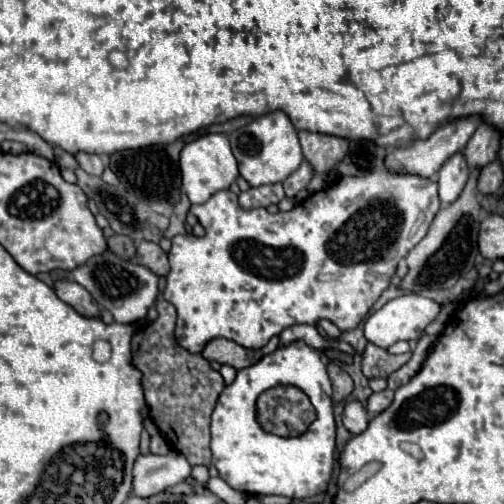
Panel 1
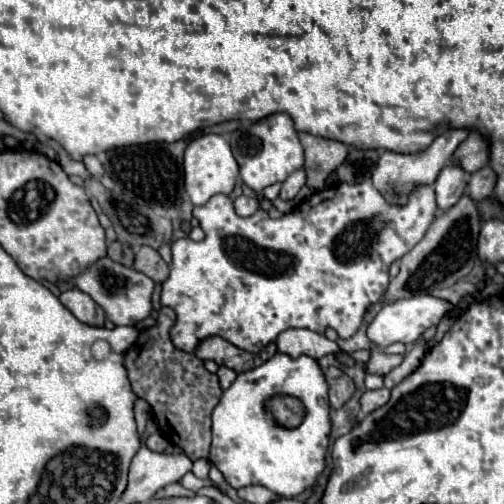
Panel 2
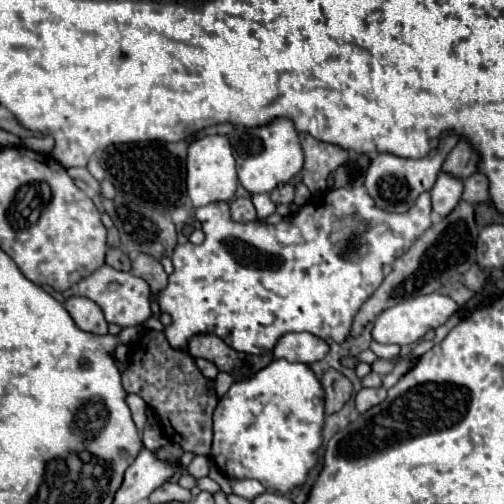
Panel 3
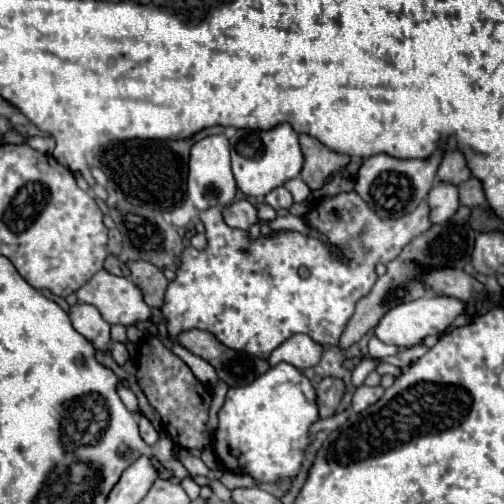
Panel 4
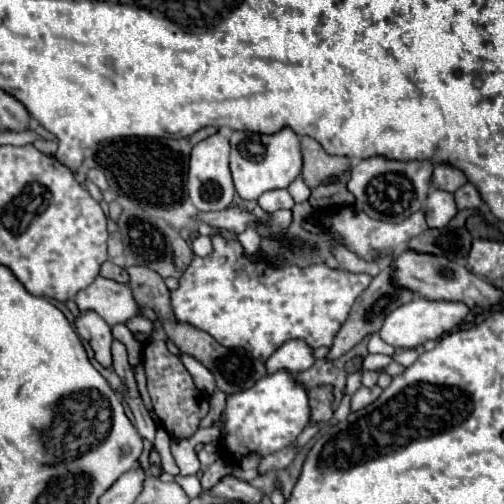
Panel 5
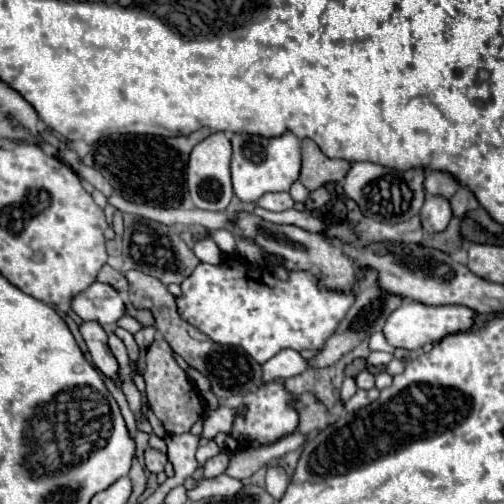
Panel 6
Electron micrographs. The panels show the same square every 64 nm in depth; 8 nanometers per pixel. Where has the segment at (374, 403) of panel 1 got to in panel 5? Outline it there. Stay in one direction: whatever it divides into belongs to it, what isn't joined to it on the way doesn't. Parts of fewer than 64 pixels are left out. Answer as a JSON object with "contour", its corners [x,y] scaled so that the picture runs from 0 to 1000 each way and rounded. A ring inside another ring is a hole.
{"contour":[[[742,766],[742,770],[714,770],[702,786],[698,786],[698,817],[714,813],[714,810],[726,810],[730,802],[738,802],[750,786],[754,786],[754,766]]]}

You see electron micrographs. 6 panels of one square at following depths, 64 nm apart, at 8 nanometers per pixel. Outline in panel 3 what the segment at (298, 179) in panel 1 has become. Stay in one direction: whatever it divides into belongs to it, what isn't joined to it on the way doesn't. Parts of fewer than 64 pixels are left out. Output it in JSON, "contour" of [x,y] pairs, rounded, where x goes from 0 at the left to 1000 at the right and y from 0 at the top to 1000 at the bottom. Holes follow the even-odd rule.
{"contour":[[[571,361],[548,377],[536,381],[536,393],[544,405],[579,405],[579,393],[583,393],[583,365]]]}

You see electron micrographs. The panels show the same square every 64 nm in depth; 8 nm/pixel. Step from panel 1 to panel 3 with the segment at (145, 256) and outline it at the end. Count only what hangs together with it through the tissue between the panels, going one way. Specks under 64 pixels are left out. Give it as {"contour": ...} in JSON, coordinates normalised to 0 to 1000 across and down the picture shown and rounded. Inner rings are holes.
{"contour":[[[274,504],[262,520],[262,544],[278,548],[298,567],[298,591],[313,595],[313,583],[325,575],[325,563],[333,563],[333,548],[321,532],[321,524],[290,504]]]}

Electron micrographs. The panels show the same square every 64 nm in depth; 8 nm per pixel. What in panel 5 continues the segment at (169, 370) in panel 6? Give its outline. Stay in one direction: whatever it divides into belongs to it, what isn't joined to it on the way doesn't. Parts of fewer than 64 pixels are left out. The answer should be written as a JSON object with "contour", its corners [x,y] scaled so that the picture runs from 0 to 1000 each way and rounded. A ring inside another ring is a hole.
{"contour":[[[294,675],[286,687],[286,726],[290,726],[290,754],[294,754],[294,778],[302,790],[302,806],[317,837],[325,841],[329,857],[341,869],[373,869],[389,857],[393,837],[413,821],[413,786],[397,786],[389,774],[381,746],[349,710],[345,702],[333,698],[333,687],[325,675]]]}

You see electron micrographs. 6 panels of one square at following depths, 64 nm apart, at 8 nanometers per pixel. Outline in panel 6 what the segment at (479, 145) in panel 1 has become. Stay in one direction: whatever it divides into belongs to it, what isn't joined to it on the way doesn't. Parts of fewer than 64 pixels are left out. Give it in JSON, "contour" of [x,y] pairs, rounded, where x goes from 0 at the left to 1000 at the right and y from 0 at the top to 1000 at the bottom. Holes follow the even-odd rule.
{"contour":[[[865,337],[845,341],[845,357],[841,357],[841,381],[845,385],[893,393],[905,377],[909,377],[909,361],[893,345],[865,341]]]}

